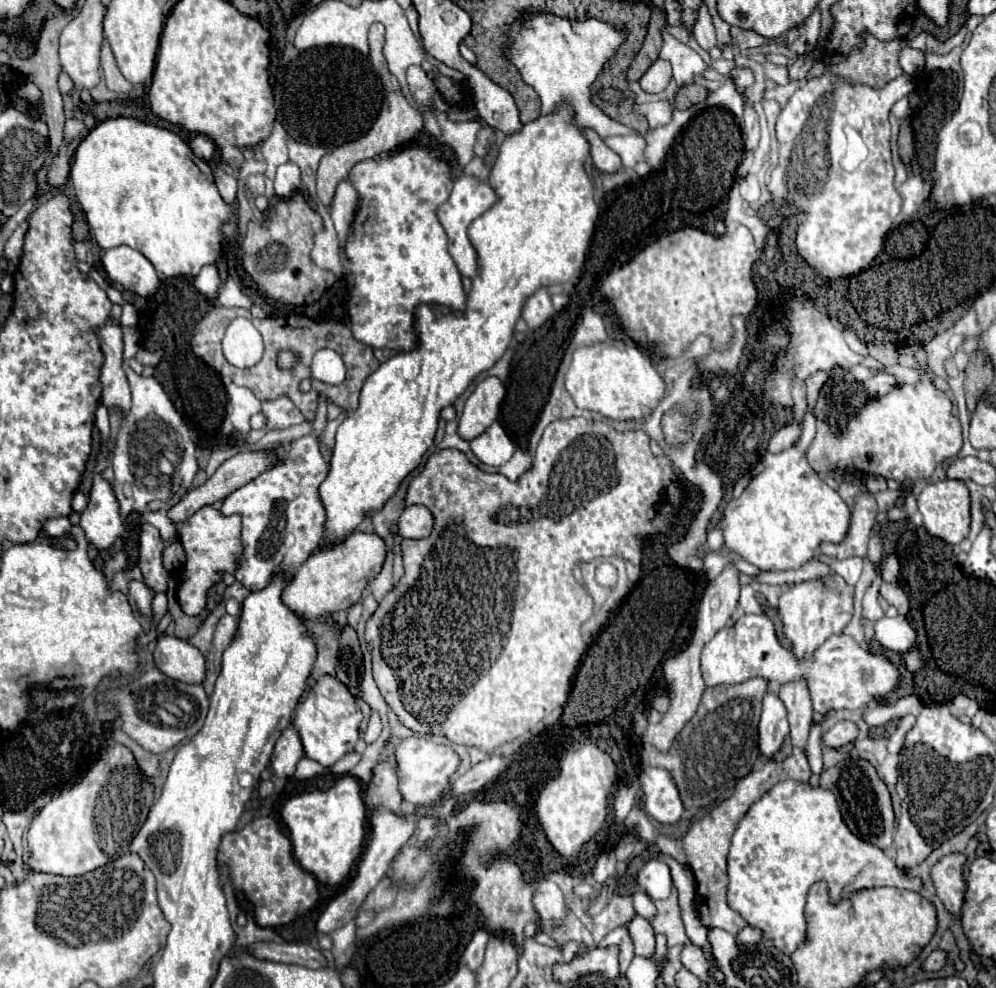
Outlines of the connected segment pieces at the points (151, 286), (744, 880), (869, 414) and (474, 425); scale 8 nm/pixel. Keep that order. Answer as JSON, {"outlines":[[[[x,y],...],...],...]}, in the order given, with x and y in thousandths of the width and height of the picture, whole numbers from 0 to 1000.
{"outlines":[[[[128,248],[113,250],[105,254],[101,264],[103,272],[107,274],[113,286],[119,286],[130,295],[136,295],[142,301],[154,299],[160,290],[158,274],[138,252],[132,252]]],[[[796,788],[776,795],[760,813],[752,817],[748,827],[742,831],[730,865],[730,888],[732,918],[740,922],[752,938],[762,940],[766,950],[774,950],[776,956],[788,967],[794,967],[810,950],[810,932],[806,920],[810,904],[818,894],[830,894],[834,914],[842,914],[844,910],[850,910],[852,906],[872,898],[903,898],[917,902],[923,902],[925,898],[925,890],[913,888],[911,884],[903,882],[893,865],[864,851],[852,841],[844,827],[836,801],[826,797],[814,797],[814,793],[804,793]]],[[[925,367],[925,388],[921,390],[907,390],[899,392],[889,402],[874,404],[864,416],[854,422],[830,422],[820,426],[820,440],[812,452],[810,467],[818,477],[834,477],[834,475],[860,475],[867,481],[881,480],[889,485],[899,485],[907,489],[909,485],[925,485],[933,483],[941,469],[959,463],[967,450],[965,444],[965,430],[963,424],[955,420],[955,406],[953,402],[939,394],[933,380],[929,378],[931,369]]],[[[489,382],[479,388],[473,402],[467,406],[467,414],[461,424],[461,442],[467,446],[487,438],[499,424],[501,410],[507,402],[507,394],[499,382]]]]}

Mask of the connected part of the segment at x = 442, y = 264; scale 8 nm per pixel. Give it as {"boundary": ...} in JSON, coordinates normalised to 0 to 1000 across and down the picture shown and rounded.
{"boundary":[[[405,149],[387,157],[385,161],[368,161],[354,169],[350,183],[360,195],[362,207],[356,218],[352,238],[346,248],[346,282],[352,293],[350,319],[354,341],[370,351],[411,355],[417,347],[415,335],[415,313],[421,307],[441,307],[457,315],[467,313],[467,295],[463,288],[463,278],[451,258],[449,238],[439,224],[437,212],[451,199],[455,189],[453,171],[441,161],[439,151]]]}

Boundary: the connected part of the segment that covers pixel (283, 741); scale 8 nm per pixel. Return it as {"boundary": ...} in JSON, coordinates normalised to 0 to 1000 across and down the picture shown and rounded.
{"boundary":[[[290,734],[276,752],[272,764],[272,780],[278,786],[292,786],[296,782],[298,770],[304,766],[304,754],[298,740]]]}

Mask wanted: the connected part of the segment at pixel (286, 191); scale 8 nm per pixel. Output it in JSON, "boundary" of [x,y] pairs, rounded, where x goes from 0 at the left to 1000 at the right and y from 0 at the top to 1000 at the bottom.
{"boundary":[[[286,165],[278,171],[278,177],[276,177],[278,199],[288,201],[290,197],[294,197],[296,191],[300,191],[300,187],[302,187],[302,175],[296,165]]]}

